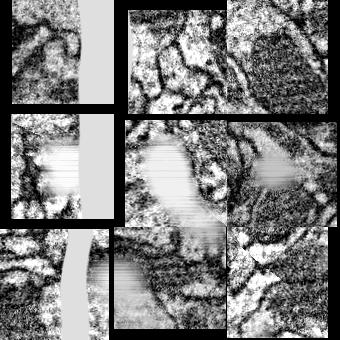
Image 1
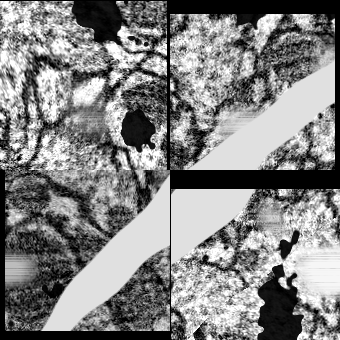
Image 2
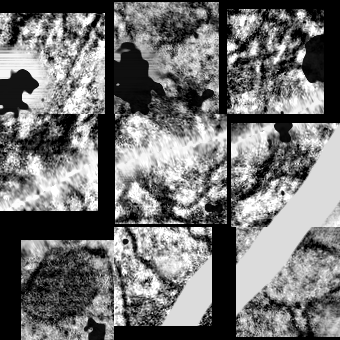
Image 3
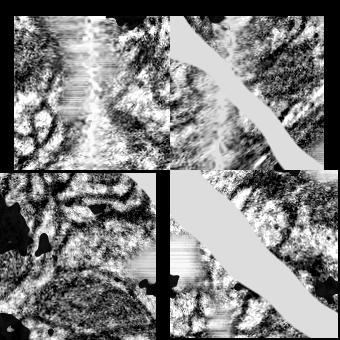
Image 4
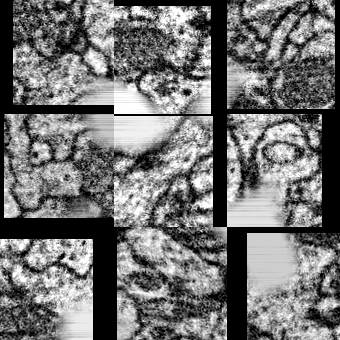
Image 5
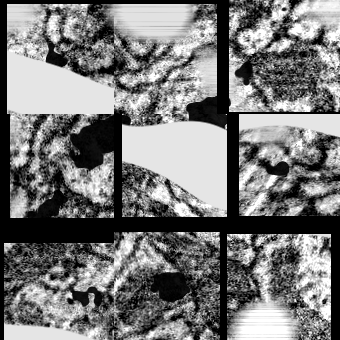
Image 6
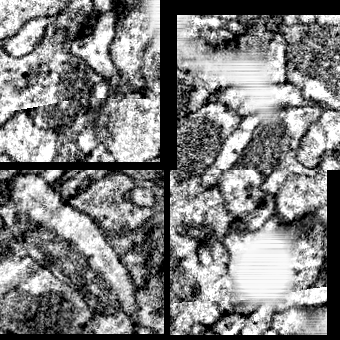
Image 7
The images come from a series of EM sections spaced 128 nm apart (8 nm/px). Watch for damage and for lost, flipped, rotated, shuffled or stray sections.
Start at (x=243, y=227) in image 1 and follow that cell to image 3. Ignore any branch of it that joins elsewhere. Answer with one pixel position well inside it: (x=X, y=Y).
(x=294, y=277)

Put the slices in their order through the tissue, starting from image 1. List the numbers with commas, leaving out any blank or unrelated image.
1, 7, 4, 5, 6, 2, 3

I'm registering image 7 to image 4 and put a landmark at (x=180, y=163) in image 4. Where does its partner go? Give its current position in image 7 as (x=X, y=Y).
(x=232, y=46)

